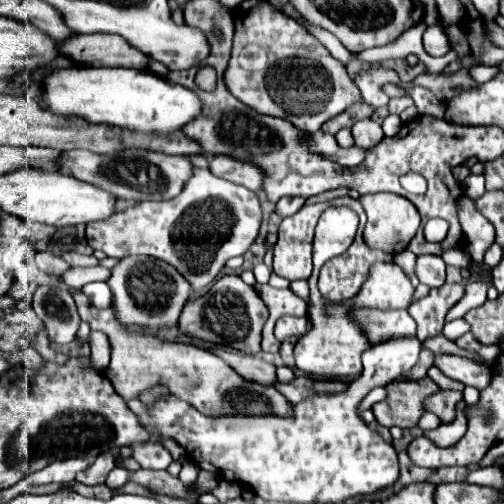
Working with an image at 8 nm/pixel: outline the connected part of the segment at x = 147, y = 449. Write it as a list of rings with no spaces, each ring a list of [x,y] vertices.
[[[136,443],[134,459],[144,469],[166,469],[172,463],[172,455],[162,443]]]

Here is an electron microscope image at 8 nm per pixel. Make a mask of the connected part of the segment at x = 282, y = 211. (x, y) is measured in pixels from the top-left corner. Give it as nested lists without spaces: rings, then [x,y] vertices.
[[[282,197],[282,199],[276,203],[276,213],[278,213],[280,217],[290,217],[290,215],[294,215],[302,205],[304,205],[304,199],[302,199],[302,197]]]

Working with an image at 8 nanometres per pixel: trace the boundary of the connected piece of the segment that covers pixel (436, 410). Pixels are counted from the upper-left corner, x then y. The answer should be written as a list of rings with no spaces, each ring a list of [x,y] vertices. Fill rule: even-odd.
[[[438,391],[436,395],[430,395],[428,401],[424,401],[424,409],[438,415],[442,423],[452,423],[456,415],[456,403],[462,399],[460,391]]]

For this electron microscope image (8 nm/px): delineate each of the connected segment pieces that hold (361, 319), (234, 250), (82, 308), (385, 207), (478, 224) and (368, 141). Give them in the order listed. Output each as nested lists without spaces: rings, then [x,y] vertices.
[[[360,309],[352,315],[360,323],[360,331],[370,339],[370,343],[380,343],[390,337],[412,337],[416,335],[416,323],[406,309],[396,311],[376,311]]]
[[[194,167],[192,179],[188,179],[188,183],[184,185],[184,191],[178,197],[174,197],[170,201],[140,201],[140,203],[124,209],[122,213],[110,215],[104,221],[88,223],[86,239],[94,251],[96,249],[104,251],[108,257],[124,259],[124,257],[136,253],[136,255],[150,255],[150,257],[162,259],[162,261],[170,263],[172,267],[176,267],[180,271],[180,275],[184,275],[184,279],[188,279],[188,283],[194,291],[200,291],[216,279],[216,275],[220,273],[220,269],[226,265],[226,261],[230,257],[244,255],[250,249],[250,245],[258,237],[260,221],[262,221],[262,209],[260,209],[260,201],[254,195],[254,191],[250,191],[242,185],[236,185],[232,181],[224,181],[224,179],[212,175],[208,169]]]
[[[82,301],[78,305],[80,319],[90,325],[92,331],[102,331],[110,341],[112,361],[108,369],[108,379],[112,381],[116,393],[124,399],[138,397],[140,391],[164,383],[170,393],[188,401],[200,413],[216,417],[226,413],[246,413],[246,415],[262,415],[262,413],[276,413],[276,415],[290,415],[292,403],[284,399],[272,385],[260,385],[254,381],[242,379],[234,369],[230,369],[222,359],[212,355],[210,351],[172,343],[160,339],[156,335],[146,335],[138,331],[128,331],[114,315],[112,309],[98,309],[92,303]]]
[[[372,193],[372,195],[362,195],[360,203],[368,215],[368,223],[364,229],[364,241],[374,247],[382,249],[386,253],[400,253],[408,247],[410,239],[416,235],[420,227],[420,213],[412,203],[396,193]]]
[[[462,195],[458,201],[458,221],[462,225],[472,259],[480,263],[486,249],[494,243],[494,225],[476,209],[476,203],[466,195]]]
[[[364,119],[364,121],[358,121],[352,125],[352,137],[358,147],[372,147],[374,143],[378,143],[384,137],[384,133],[376,121]]]

